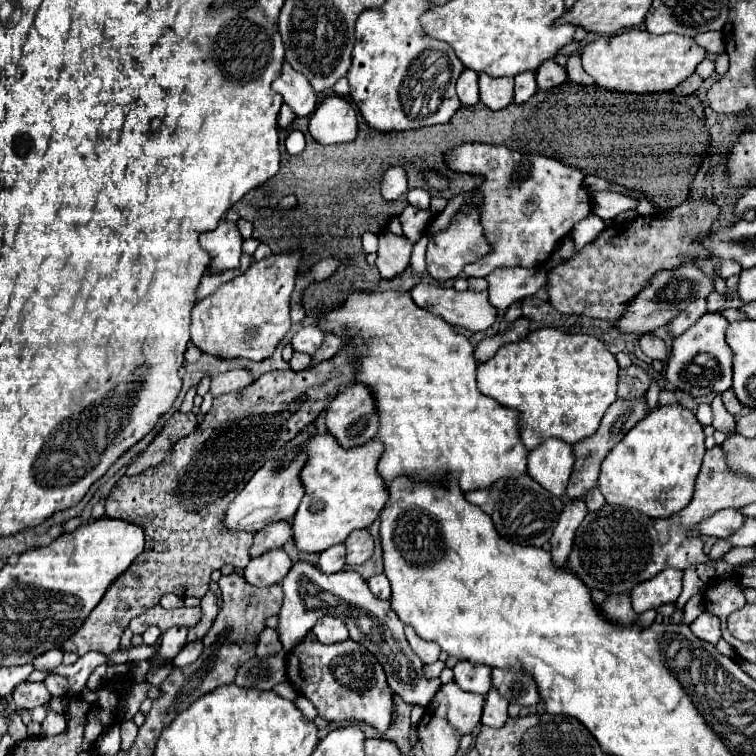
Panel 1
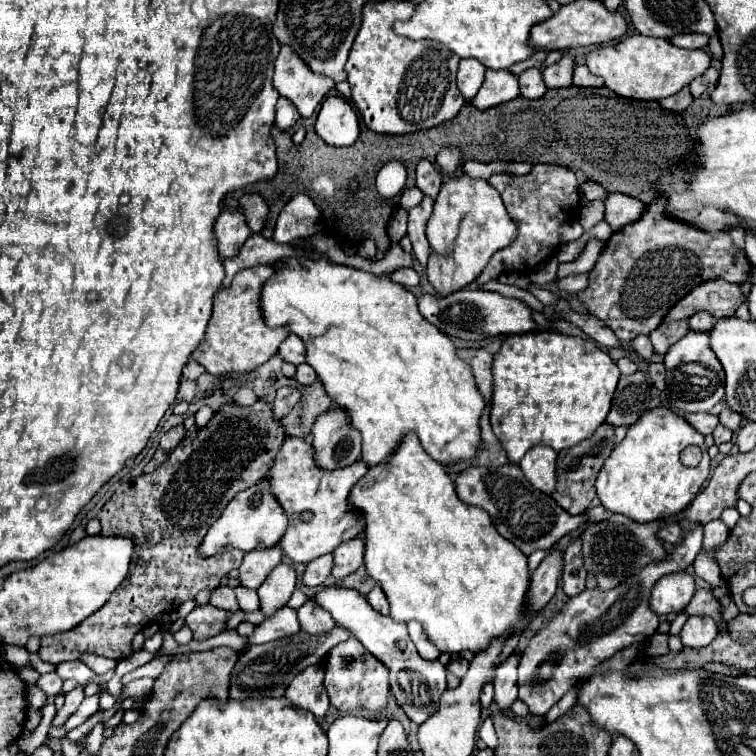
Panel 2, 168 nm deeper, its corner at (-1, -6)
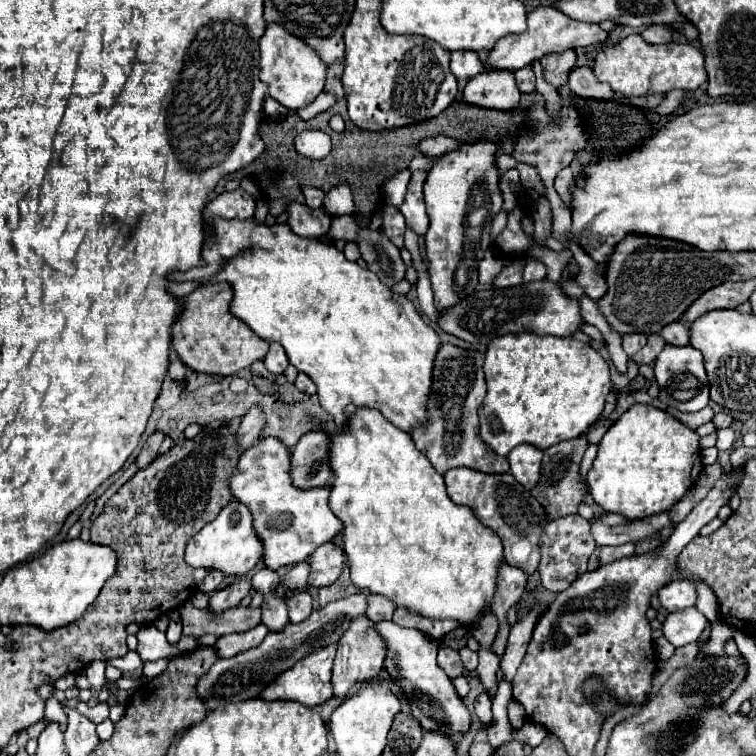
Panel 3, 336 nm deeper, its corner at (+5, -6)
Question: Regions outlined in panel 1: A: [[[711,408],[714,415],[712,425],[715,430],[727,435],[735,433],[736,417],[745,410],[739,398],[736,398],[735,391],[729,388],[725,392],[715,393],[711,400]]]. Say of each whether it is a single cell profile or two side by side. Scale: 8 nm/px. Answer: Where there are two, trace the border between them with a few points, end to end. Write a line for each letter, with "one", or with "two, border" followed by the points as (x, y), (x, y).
A: two, border (722, 393), (721, 397), (724, 407), (736, 416)

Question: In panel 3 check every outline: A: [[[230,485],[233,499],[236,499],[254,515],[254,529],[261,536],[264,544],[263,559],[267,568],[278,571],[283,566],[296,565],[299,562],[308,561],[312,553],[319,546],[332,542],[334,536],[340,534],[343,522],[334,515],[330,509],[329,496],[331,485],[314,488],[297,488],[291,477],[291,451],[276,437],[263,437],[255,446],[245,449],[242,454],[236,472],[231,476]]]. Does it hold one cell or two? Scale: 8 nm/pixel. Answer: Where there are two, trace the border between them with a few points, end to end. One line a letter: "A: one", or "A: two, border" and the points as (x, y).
A: one

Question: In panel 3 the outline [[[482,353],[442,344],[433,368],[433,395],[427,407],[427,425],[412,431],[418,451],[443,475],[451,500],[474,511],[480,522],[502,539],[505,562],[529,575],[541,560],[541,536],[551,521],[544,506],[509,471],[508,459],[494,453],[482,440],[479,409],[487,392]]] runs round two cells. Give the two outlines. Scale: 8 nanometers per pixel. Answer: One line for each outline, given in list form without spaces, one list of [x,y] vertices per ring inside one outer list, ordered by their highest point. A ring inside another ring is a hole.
[[[442,344],[433,368],[433,395],[427,407],[427,425],[412,431],[418,451],[434,466],[440,475],[451,468],[466,467],[485,474],[509,472],[508,459],[494,453],[482,440],[479,430],[479,409],[487,392],[482,353]]]
[[[466,467],[451,468],[443,474],[448,496],[451,500],[474,511],[480,522],[502,539],[505,562],[509,566],[523,569],[529,575],[538,569],[541,560],[541,536],[551,521],[544,506],[525,490],[509,472],[485,474]]]

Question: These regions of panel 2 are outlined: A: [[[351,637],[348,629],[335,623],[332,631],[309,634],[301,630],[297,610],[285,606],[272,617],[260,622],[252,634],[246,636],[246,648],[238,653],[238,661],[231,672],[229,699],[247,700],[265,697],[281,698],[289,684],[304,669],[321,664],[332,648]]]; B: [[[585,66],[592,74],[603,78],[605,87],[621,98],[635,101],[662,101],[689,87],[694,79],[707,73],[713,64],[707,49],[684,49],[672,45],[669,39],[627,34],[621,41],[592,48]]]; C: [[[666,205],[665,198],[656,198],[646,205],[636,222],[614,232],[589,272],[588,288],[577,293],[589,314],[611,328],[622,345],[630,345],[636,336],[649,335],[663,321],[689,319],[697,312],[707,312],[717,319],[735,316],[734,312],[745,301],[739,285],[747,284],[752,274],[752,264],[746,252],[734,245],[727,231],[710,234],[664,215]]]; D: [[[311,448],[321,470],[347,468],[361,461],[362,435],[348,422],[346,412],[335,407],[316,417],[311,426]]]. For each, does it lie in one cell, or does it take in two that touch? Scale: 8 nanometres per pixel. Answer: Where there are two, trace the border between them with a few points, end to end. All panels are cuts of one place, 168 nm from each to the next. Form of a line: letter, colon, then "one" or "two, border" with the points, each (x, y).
A: two, border (300, 630), (294, 634), (272, 639), (265, 643), (247, 645)
B: one
C: two, border (738, 285), (720, 278), (704, 281), (680, 299), (666, 313), (665, 320)
D: one

